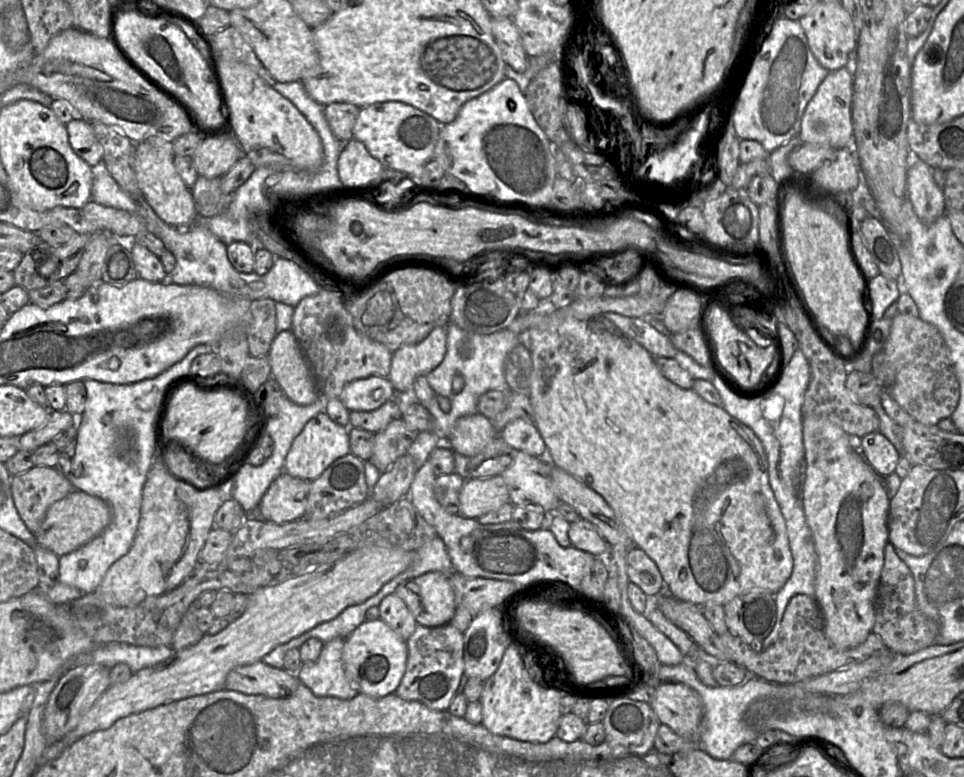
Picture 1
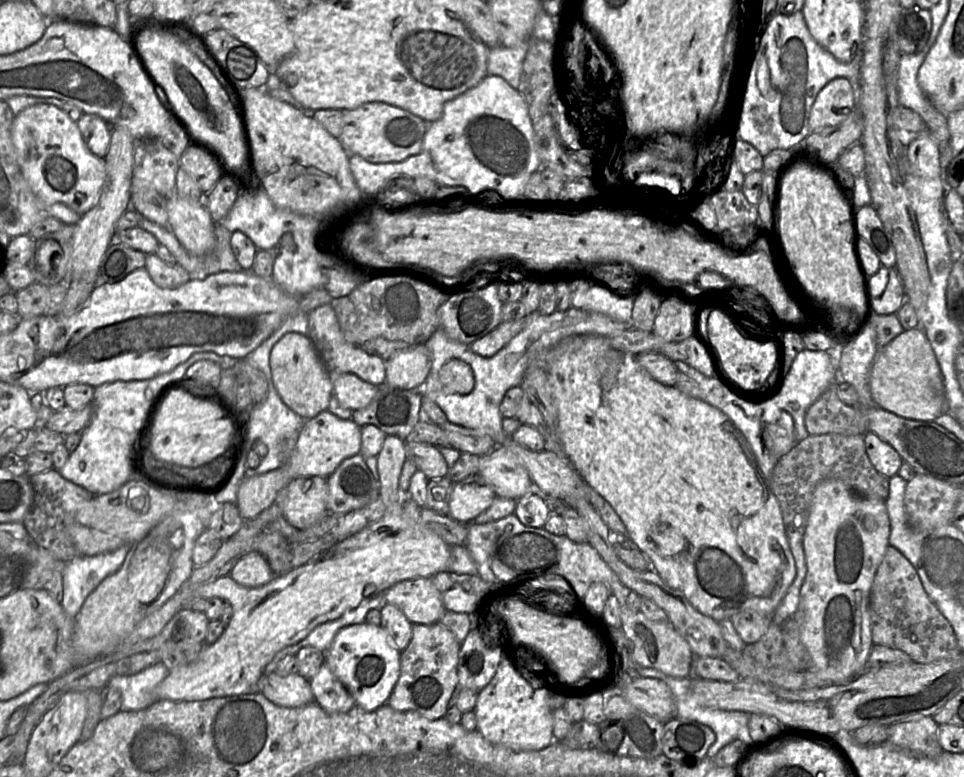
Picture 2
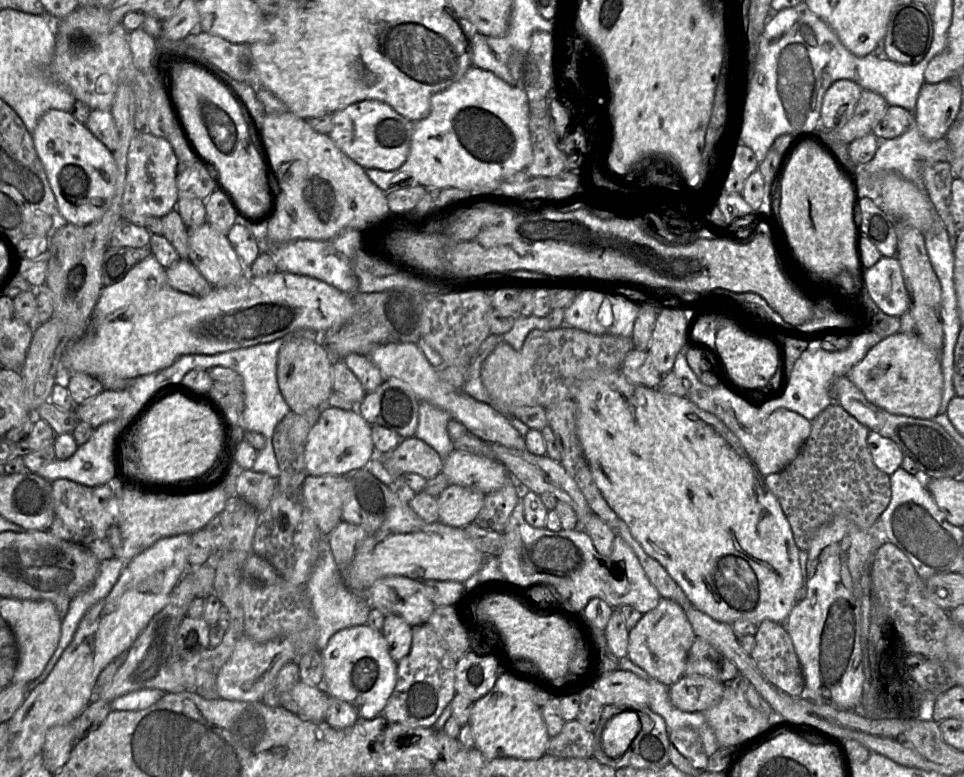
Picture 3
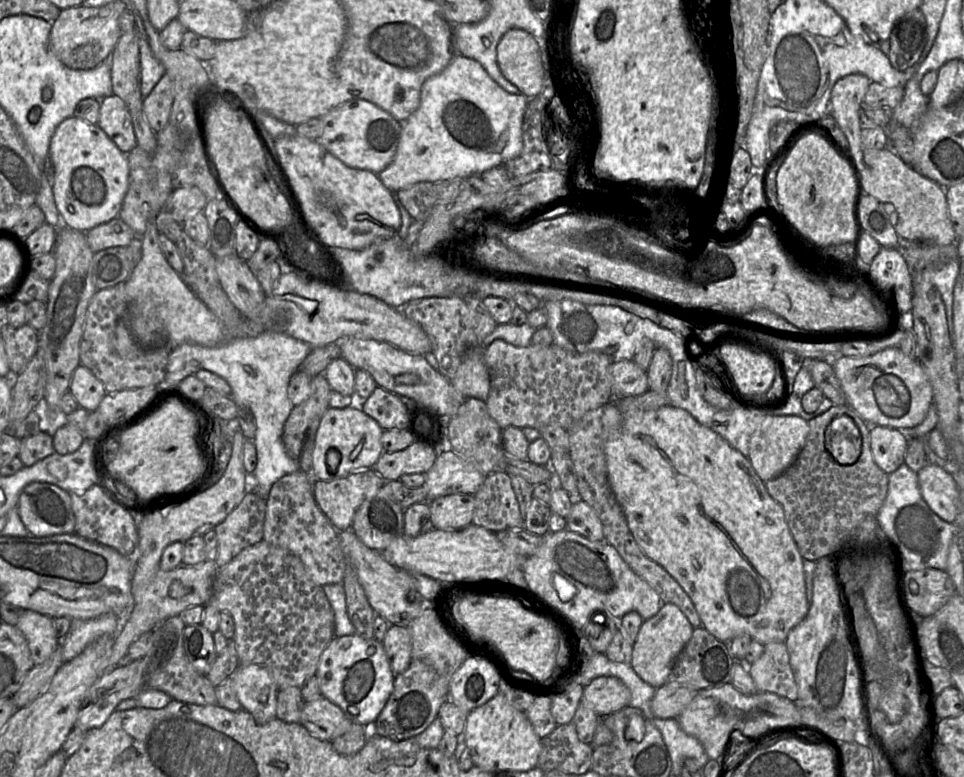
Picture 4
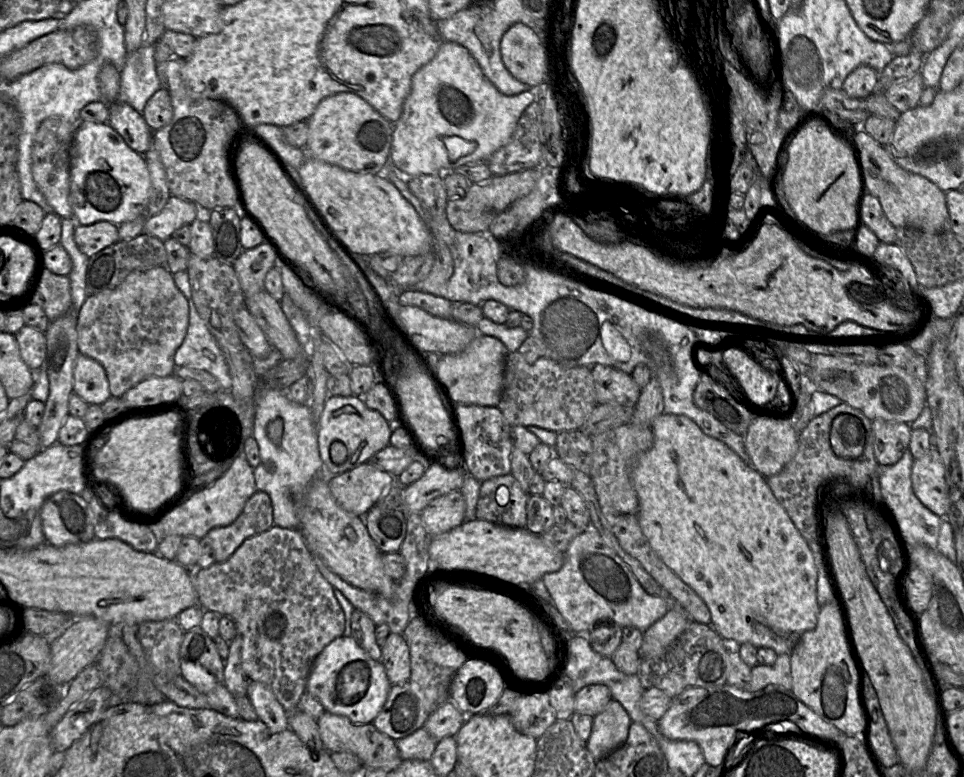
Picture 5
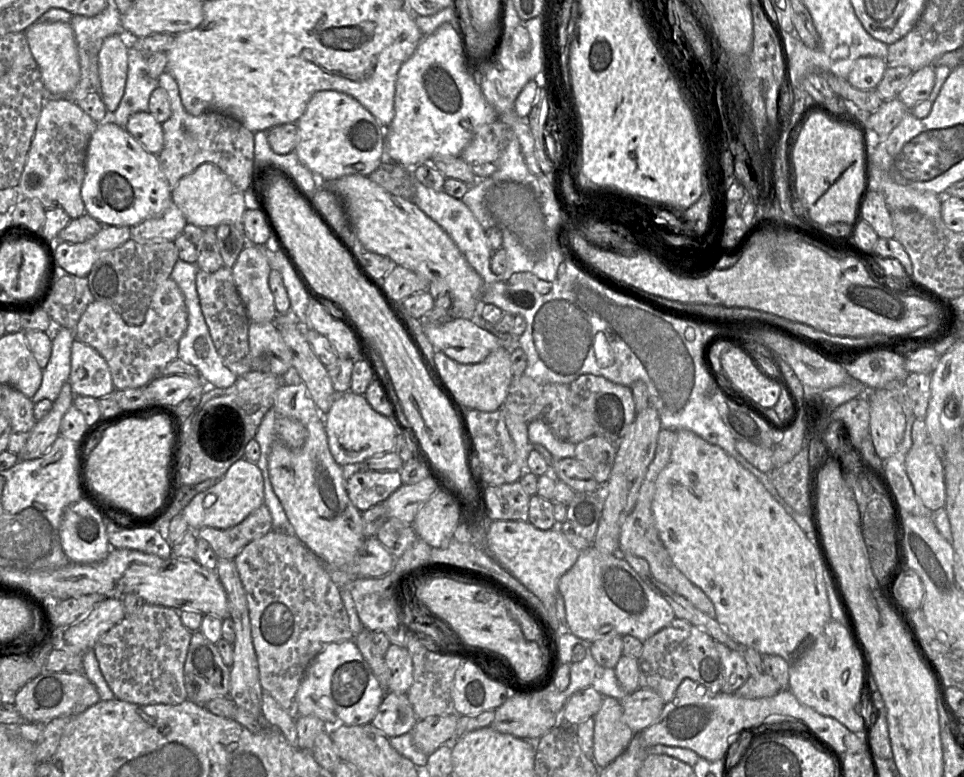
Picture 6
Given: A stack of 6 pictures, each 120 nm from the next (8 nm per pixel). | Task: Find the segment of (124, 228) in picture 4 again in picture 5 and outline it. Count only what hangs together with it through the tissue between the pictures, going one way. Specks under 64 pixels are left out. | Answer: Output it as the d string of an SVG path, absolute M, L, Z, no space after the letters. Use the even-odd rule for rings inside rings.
M98 221L90 225L75 225L75 242L88 257L119 241L118 225Z

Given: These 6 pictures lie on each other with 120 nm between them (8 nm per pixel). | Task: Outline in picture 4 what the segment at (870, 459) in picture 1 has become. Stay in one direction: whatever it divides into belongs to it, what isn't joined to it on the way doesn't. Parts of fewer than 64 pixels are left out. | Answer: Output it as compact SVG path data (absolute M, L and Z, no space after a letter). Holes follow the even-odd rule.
M871 425L871 451L875 463L887 474L904 463L909 442L905 431L886 426Z

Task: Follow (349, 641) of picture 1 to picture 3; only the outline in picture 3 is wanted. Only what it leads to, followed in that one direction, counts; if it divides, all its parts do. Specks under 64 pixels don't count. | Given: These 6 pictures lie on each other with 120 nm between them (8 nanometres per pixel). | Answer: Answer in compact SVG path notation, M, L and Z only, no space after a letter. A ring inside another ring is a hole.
M368 624L344 628L336 632L321 651L324 680L322 689L330 697L352 705L358 717L373 719L386 706L397 681L397 662L390 656L381 631Z

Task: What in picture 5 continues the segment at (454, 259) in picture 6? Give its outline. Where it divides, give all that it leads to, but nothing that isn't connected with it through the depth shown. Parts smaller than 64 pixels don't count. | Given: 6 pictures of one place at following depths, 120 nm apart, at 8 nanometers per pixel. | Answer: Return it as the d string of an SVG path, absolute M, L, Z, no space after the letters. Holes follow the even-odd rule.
M308 154L297 174L298 182L330 228L354 255L372 256L388 251L407 257L431 251L426 224L387 178L348 171Z

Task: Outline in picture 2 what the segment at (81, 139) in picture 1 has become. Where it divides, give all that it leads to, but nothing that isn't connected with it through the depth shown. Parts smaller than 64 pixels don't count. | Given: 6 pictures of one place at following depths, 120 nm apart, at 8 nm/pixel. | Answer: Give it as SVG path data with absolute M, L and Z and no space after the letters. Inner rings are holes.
M86 113L76 123L88 149L97 157L105 158L111 139L111 126L99 115Z

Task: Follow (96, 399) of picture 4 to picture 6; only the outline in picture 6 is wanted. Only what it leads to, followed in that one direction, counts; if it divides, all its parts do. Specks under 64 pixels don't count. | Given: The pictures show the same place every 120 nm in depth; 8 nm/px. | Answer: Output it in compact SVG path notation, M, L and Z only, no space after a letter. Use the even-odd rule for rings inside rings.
M75 339L71 348L69 383L75 396L101 399L114 391L110 368L94 348Z

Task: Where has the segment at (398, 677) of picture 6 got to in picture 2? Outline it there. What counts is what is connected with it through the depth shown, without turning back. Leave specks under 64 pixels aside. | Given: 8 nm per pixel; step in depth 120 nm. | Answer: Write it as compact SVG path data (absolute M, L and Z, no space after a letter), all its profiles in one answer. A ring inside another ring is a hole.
M385 603L380 612L380 626L387 632L391 643L402 652L412 638L413 624L398 607L392 604Z

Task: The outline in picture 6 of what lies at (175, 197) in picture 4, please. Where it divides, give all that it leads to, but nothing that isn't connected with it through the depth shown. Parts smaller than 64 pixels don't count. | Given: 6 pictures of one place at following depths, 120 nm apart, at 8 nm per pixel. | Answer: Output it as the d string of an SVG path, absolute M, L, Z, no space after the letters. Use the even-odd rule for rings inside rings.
M172 202L162 215L146 219L131 227L130 239L143 244L174 241L182 234L186 224L185 216Z

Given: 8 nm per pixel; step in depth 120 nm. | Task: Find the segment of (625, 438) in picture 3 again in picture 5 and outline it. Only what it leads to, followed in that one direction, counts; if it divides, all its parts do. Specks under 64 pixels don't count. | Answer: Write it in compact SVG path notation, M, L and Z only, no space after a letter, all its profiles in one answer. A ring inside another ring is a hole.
M662 413L654 419L650 428L653 433L653 444L637 459L631 469L630 478L639 500L639 525L652 549L706 603L711 613L711 626L724 640L734 640L738 644L750 643L756 648L771 648L778 655L790 655L801 636L816 627L821 608L817 601L818 571L814 555L806 540L775 498L766 478L756 469L748 467L726 444L704 434L690 418Z

